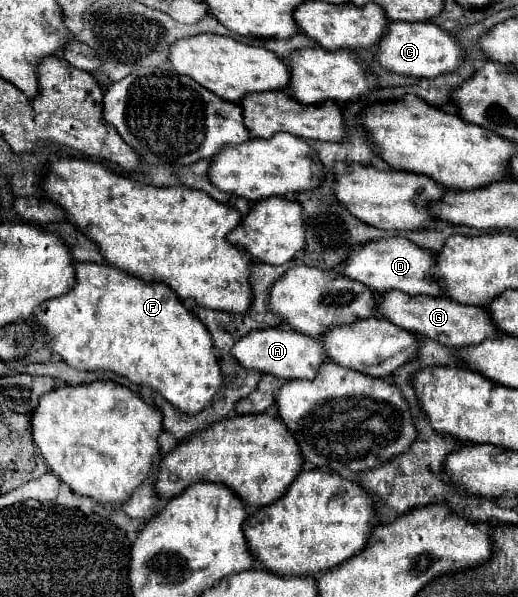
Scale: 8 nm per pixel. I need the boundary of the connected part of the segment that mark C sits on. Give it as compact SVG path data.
M390 21L390 29L386 31L386 37L382 39L382 45L378 45L378 51L374 59L388 71L400 73L400 75L412 75L412 77L438 77L442 73L452 73L462 63L462 49L454 41L452 35L448 35L444 29L432 25L432 23L404 23L404 21Z

